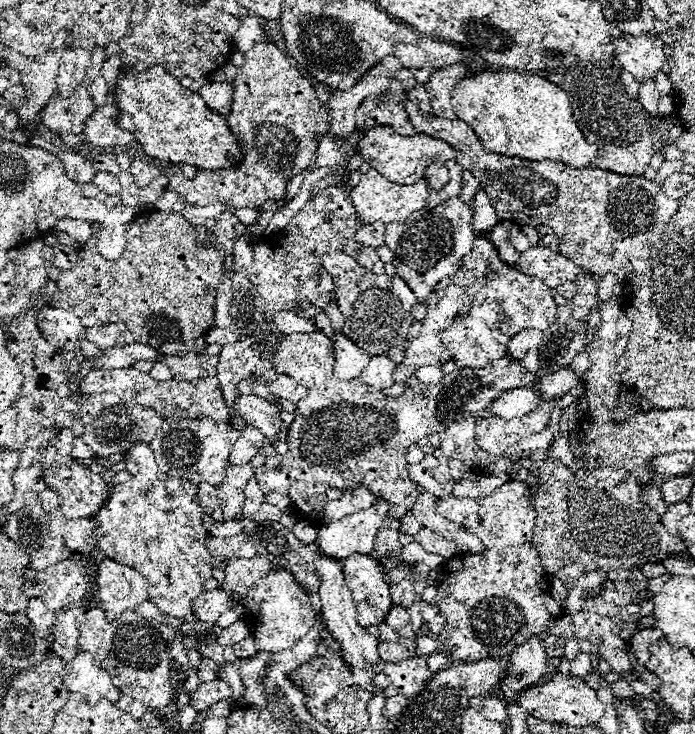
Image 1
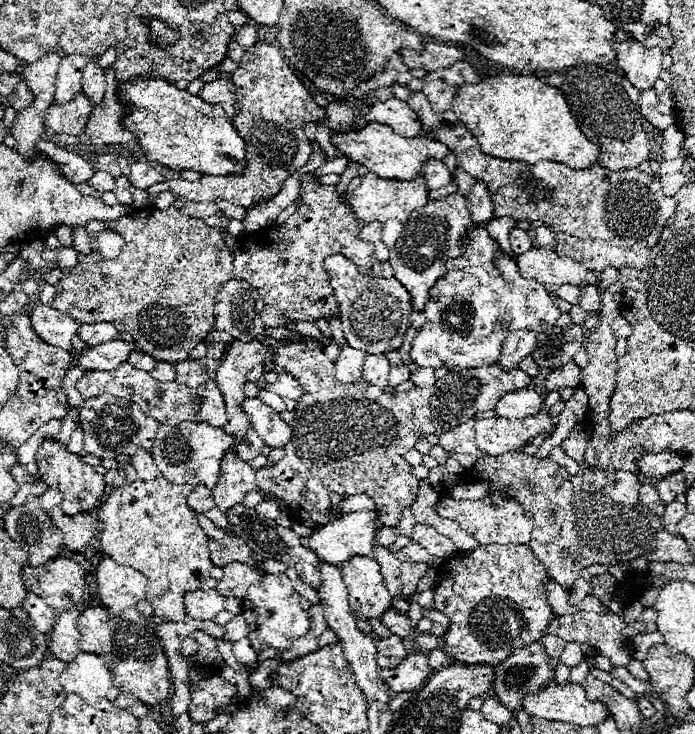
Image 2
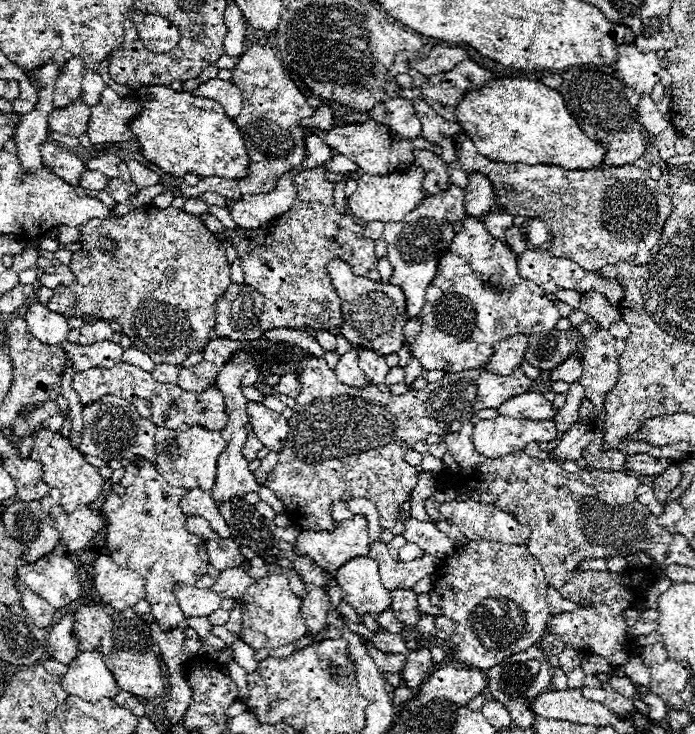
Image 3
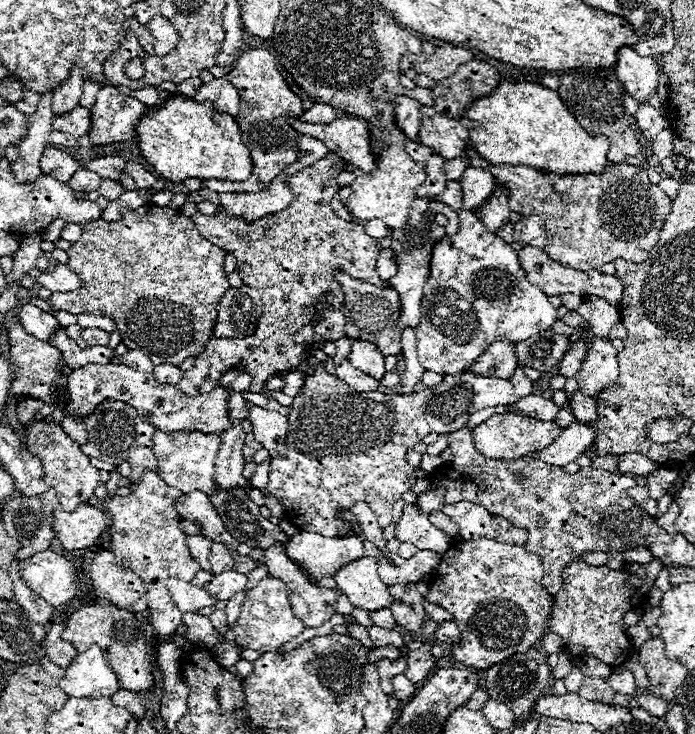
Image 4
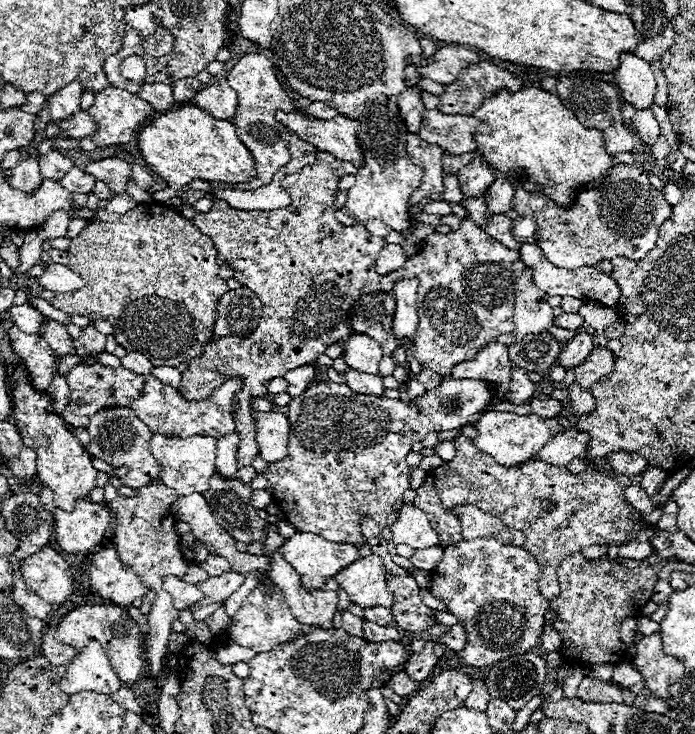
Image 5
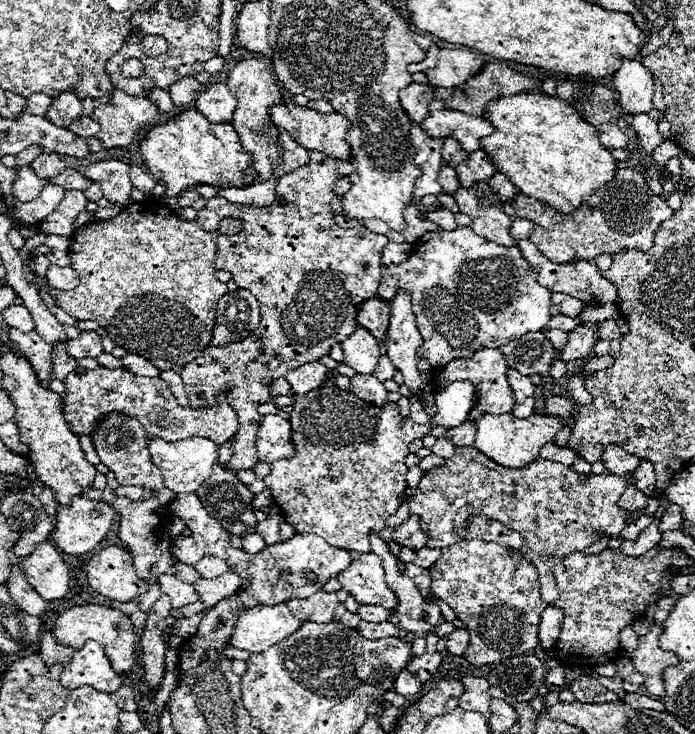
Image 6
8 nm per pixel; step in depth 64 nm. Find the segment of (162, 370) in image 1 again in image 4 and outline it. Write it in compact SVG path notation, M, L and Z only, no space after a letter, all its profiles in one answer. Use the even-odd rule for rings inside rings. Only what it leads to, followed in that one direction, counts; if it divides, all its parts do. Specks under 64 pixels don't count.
M158 364L158 366L154 366L152 376L156 376L156 380L160 380L160 384L178 384L182 370L178 370L176 366L170 366L170 364Z

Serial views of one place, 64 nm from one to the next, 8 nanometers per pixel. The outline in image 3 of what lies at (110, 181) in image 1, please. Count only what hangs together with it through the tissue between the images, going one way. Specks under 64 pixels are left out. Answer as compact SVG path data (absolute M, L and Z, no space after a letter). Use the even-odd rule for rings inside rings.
M84 170L82 178L80 178L80 186L86 190L104 190L108 184L108 178L96 170Z

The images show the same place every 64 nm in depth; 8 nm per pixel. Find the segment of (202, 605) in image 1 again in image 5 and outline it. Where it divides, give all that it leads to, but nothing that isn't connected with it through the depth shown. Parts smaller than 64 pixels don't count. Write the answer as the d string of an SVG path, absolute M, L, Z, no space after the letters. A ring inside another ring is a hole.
M166 576L162 588L172 596L172 604L176 610L186 610L188 606L192 606L204 598L204 594L194 584L188 584L188 582L180 580L178 576Z

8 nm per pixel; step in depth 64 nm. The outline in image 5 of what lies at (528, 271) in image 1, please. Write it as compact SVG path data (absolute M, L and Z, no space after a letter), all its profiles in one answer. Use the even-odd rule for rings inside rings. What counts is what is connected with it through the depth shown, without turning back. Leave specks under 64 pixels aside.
M522 244L520 256L522 256L522 262L532 270L534 284L540 286L550 296L574 296L574 298L580 298L584 302L594 300L594 302L600 302L600 304L612 306L612 308L618 304L618 298L620 298L618 284L608 274L600 272L598 268L592 268L592 266L584 266L584 268L576 268L576 270L558 268L546 260L546 256L542 254L542 250L536 244Z

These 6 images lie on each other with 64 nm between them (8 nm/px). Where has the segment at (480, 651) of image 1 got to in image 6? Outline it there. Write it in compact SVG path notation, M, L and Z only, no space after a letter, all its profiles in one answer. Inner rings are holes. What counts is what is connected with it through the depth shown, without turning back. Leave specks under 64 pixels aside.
M460 540L460 544L452 544L442 550L440 560L428 568L430 572L430 592L446 602L456 616L464 622L466 630L470 632L470 646L466 650L466 660L474 666L486 666L486 664L498 664L504 658L522 656L534 648L540 646L538 640L538 626L540 626L540 614L548 606L540 598L540 580L536 568L520 558L518 552L508 554L502 546L496 542L482 542L482 540Z

